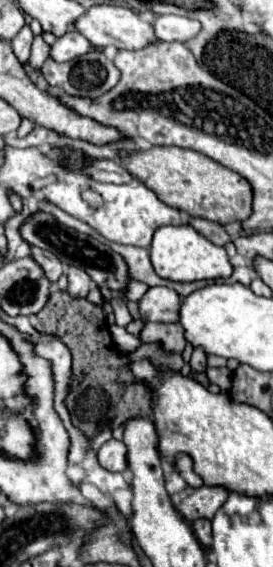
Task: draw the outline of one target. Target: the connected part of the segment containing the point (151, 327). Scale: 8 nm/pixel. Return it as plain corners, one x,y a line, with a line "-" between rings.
145,321
143,329
139,333
141,343
155,343
155,345
165,345
171,353
183,353
185,347
185,337
183,329
179,323
151,323

